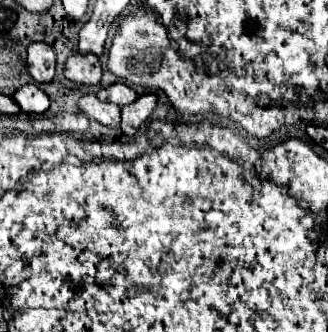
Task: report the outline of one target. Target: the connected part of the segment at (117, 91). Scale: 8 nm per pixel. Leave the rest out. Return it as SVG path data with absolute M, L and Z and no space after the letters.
M114 83L114 85L106 87L106 89L100 89L98 99L100 101L110 101L110 103L116 103L116 105L124 107L124 105L134 103L138 99L138 93L132 87L124 85L124 83Z

